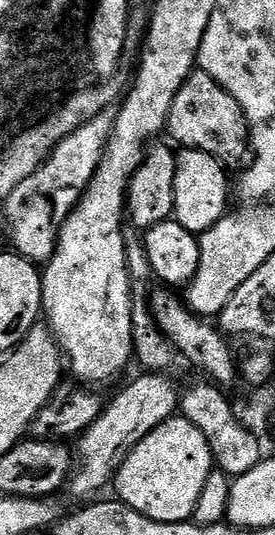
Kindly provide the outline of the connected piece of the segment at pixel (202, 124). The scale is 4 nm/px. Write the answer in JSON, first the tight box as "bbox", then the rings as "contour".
{"bbox":[166,69,250,165],"contour":[[[199,69],[193,70],[182,89],[178,89],[178,97],[170,105],[166,135],[173,139],[173,144],[181,143],[179,146],[189,151],[210,153],[210,157],[225,165],[243,164],[250,151],[248,122],[238,101]]]}

